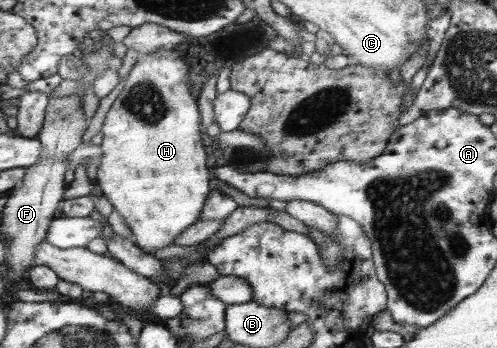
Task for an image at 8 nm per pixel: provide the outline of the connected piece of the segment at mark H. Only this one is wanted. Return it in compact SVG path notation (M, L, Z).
M177 47L171 49L161 48L160 50L139 56L133 65L130 73L125 81L123 90L118 95L117 100L113 103L107 118L103 125L103 143L101 143L101 160L97 167L97 175L95 183L99 185L104 196L110 201L114 209L117 210L126 219L126 223L135 235L135 245L142 249L145 253L153 255L152 251L161 251L163 247L169 247L176 243L177 239L189 229L195 222L199 221L203 207L209 195L209 167L205 163L205 145L201 141L201 117L199 117L199 109L195 97L191 95L191 86L189 83L190 69L188 61Z

